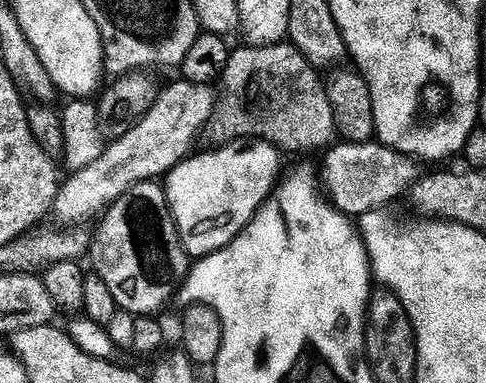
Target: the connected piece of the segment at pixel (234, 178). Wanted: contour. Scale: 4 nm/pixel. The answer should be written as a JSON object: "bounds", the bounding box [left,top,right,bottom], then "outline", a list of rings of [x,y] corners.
{"bounds":[165,140,281,258],"outline":[[[239,140],[210,151],[200,151],[199,154],[200,156],[188,155],[165,176],[169,216],[179,232],[183,248],[191,258],[213,254],[226,246],[230,240],[234,240],[242,232],[243,227],[255,217],[256,210],[275,191],[275,185],[281,176],[281,171],[279,172],[281,152],[265,141]]]}

